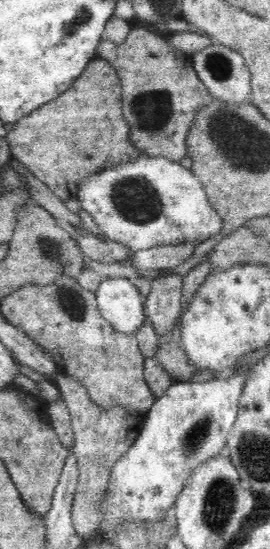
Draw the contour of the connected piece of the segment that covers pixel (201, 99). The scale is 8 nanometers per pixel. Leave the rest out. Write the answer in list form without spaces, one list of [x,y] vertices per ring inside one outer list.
[[[134,23],[128,37],[122,44],[104,39],[96,48],[96,54],[116,68],[116,73],[120,77],[123,94],[122,115],[130,127],[130,141],[140,151],[146,151],[150,157],[163,156],[180,162],[187,155],[187,134],[194,124],[194,116],[198,114],[198,110],[210,105],[212,99],[193,67],[192,57],[176,52],[168,39],[168,34],[159,33],[157,30],[151,30],[151,28]]]

